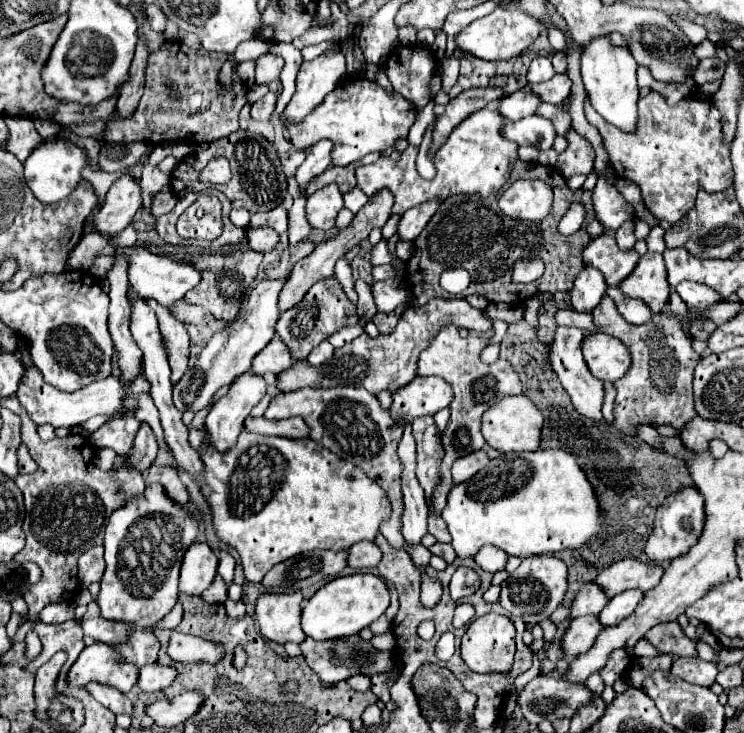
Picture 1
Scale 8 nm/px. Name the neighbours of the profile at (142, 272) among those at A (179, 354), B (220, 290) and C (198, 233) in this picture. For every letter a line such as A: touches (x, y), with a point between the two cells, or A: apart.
A: touches (158, 303)
B: touches (198, 283)
C: apart

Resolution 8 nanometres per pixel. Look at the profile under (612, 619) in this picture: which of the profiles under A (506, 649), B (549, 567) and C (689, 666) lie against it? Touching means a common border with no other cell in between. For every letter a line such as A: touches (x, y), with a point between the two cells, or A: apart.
A: apart
B: apart
C: apart

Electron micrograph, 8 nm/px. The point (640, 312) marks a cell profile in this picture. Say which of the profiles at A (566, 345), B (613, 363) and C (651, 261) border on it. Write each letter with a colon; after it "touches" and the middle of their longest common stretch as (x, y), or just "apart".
A: apart
B: apart
C: touches (637, 298)

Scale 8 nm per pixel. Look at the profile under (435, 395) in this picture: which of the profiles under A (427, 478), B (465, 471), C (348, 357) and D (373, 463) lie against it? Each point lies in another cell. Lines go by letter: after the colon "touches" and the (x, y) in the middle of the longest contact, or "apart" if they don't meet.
A: touches (420, 417)
B: apart
C: touches (405, 384)
D: touches (394, 419)

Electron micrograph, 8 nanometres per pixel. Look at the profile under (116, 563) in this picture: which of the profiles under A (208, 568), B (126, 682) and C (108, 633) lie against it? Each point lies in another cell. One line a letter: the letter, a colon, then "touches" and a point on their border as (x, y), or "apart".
A: touches (181, 564)
B: touches (123, 660)
C: touches (112, 619)

